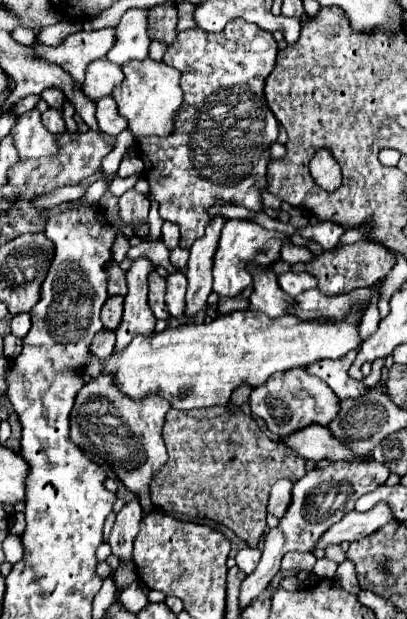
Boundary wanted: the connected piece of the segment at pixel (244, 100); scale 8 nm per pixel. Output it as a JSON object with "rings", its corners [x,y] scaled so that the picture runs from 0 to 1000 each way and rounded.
{"rings":[[[592,29],[568,32],[543,52],[494,52],[494,45],[450,48],[400,90],[400,100],[410,107],[445,113],[445,142],[455,153],[450,171],[430,187],[430,213],[405,226],[386,220],[342,226],[342,249],[356,262],[356,284],[371,300],[366,320],[391,326],[391,346],[400,355],[440,362],[445,401],[469,401],[469,394],[504,375],[504,365],[514,359],[514,346],[504,342],[504,336],[523,333],[528,323],[587,330],[627,342],[641,339],[636,304],[651,304],[656,262],[666,255],[661,236],[681,226],[686,216],[686,197],[661,178],[646,155],[646,132],[666,120],[676,94],[681,68],[671,55],[636,45],[631,39],[607,39]]]}

